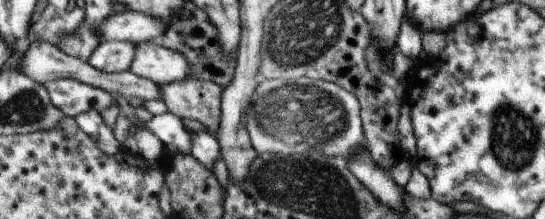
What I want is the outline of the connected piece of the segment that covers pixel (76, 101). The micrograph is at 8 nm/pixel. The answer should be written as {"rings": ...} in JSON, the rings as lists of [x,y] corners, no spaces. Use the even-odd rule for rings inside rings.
{"rings":[[[51,80],[45,88],[53,106],[59,108],[67,117],[76,117],[87,110],[103,112],[109,110],[109,106],[117,105],[109,92],[87,86],[77,80]]]}

